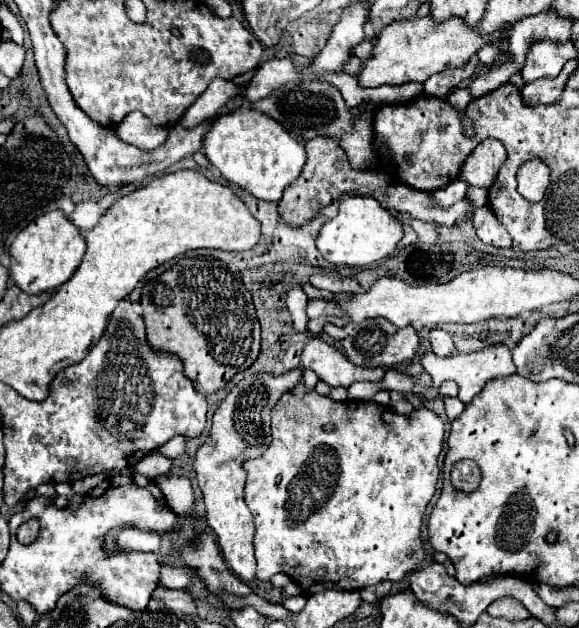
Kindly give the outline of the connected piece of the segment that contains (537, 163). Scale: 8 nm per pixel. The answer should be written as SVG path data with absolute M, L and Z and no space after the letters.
M531 158L517 172L517 182L519 182L517 190L529 202L537 202L543 198L543 194L549 186L549 174L551 174L551 170L545 162L541 162L539 158Z

